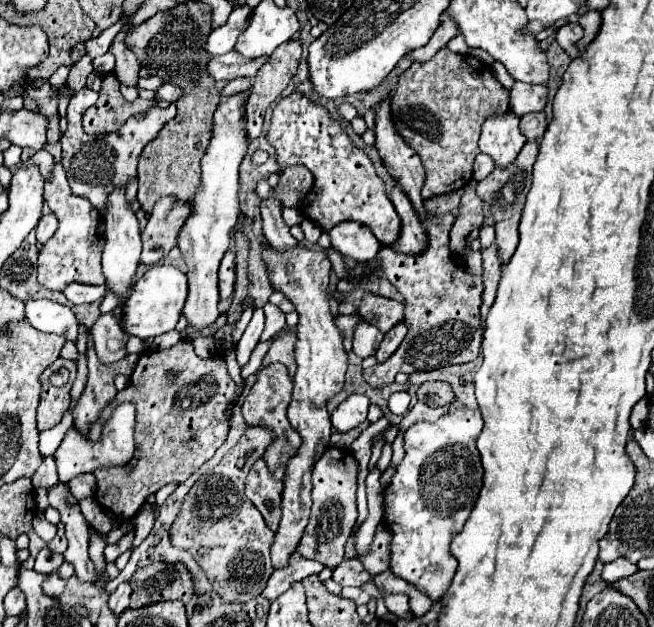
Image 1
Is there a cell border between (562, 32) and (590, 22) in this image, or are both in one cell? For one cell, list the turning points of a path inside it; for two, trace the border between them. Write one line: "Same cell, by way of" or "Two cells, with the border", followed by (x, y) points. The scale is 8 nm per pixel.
Two cells, with the border (579, 22), (583, 30), (582, 39), (576, 45), (579, 51)

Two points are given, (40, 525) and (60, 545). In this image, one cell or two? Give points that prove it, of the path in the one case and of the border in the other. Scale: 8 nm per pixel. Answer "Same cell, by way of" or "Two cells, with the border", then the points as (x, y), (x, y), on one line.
Two cells, with the border (47, 545), (48, 542), (50, 542), (50, 540), (53, 540), (54, 536), (56, 536), (56, 532), (58, 532), (57, 525)

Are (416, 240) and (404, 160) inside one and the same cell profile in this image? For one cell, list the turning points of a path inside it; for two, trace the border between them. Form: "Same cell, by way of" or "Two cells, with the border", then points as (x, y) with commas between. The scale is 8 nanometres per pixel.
Two cells, with the border (394, 179), (398, 179), (402, 188), (406, 191), (407, 199), (412, 201), (414, 210), (424, 219)

